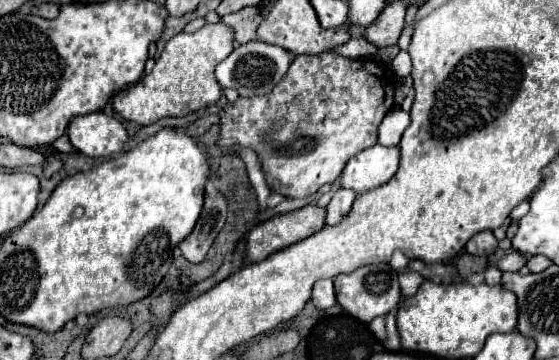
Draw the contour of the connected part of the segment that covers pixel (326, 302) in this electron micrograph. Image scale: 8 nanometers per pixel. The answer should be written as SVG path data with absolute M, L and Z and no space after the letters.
M320 279L320 281L314 283L312 303L318 309L328 309L328 307L336 305L336 295L334 295L334 283L332 283L332 279Z

